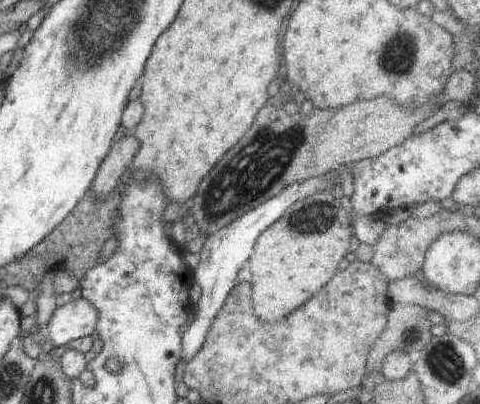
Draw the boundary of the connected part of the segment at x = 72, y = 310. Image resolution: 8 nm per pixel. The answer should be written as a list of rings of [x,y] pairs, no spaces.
[[[82,297],[57,307],[48,326],[42,333],[36,335],[48,333],[49,348],[66,347],[75,339],[95,336],[97,325],[98,310]]]

